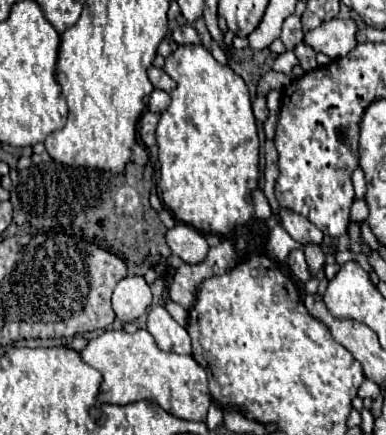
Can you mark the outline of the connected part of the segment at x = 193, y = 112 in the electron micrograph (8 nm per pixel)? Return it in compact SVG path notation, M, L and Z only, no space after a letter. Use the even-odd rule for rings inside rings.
M179 45L167 59L163 65L163 71L177 81L177 87L171 91L171 105L165 109L165 113L161 113L159 125L157 125L157 145L159 145L159 163L161 163L161 181L159 181L159 189L161 189L161 201L163 205L175 215L177 221L183 221L185 225L191 225L195 229L199 229L201 233L213 233L213 235L229 235L233 233L239 225L247 223L253 215L253 201L251 201L251 189L257 187L257 179L259 179L259 137L257 137L257 125L255 125L255 117L251 111L251 99L249 99L249 89L245 85L245 81L229 67L229 65L221 65L213 59L211 51L207 51L203 45Z

